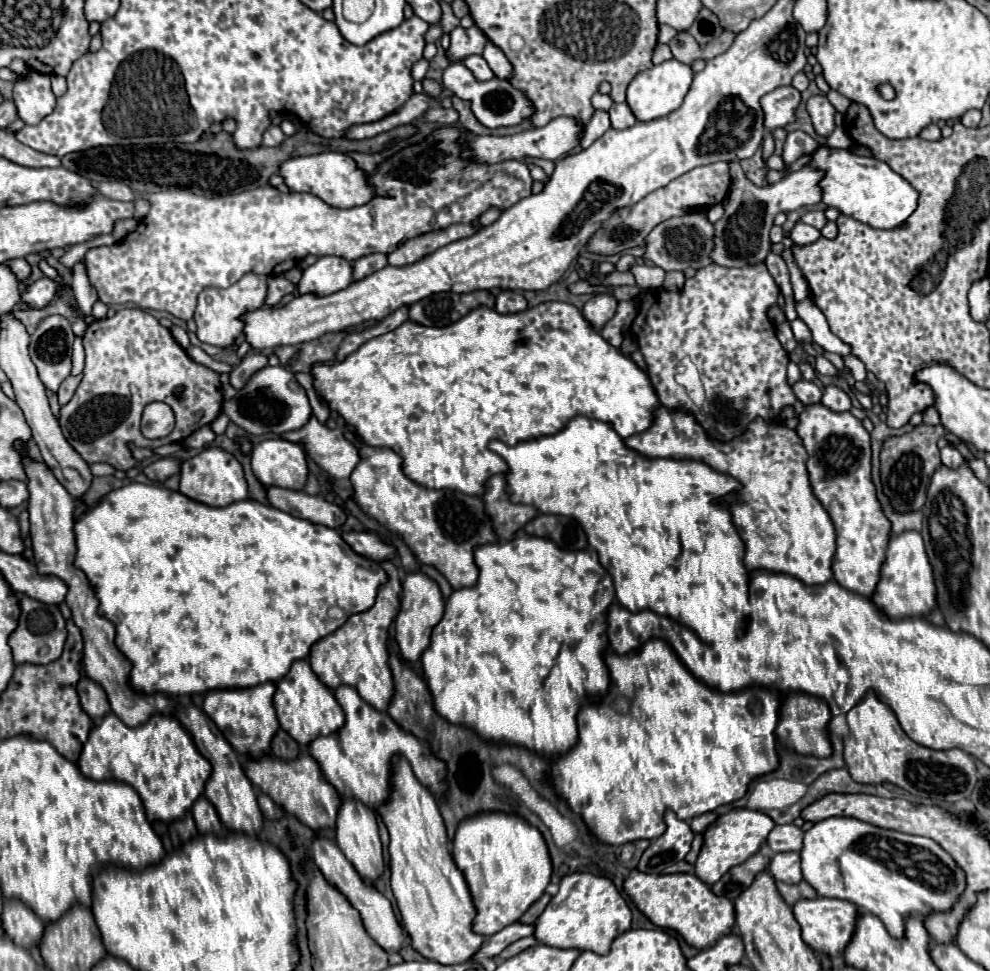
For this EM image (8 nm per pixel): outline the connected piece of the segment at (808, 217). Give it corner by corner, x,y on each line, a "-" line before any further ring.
813,208
813,210
807,210
807,212
801,216
801,222
811,224
811,226
815,226
817,230
821,230
821,228
825,226
827,218
823,216
823,210
821,210
821,208

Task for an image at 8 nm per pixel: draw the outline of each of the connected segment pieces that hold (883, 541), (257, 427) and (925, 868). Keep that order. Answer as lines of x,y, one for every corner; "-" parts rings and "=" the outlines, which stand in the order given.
795,404
795,410
799,416
797,434
809,452
807,470
813,492
829,512
837,534
837,550
831,566
833,578
851,592
871,596
879,582
879,568
885,560
891,524
881,512
875,486
871,482
869,432
851,412
839,414
823,404
=
265,366
265,368
257,370
249,378
249,382
241,390
237,390
237,394
231,400
225,400
223,412
239,428
243,428
245,432
255,434
255,436
283,434
289,430
299,430
313,416
305,388
283,366
=
825,818
815,822
803,838
801,856
801,872
803,880
809,882
821,896
849,900
857,908
865,908
867,912
875,914
887,928
887,932
895,938
903,938
905,932
905,918
911,914
927,916
935,910
949,910
957,896
965,890
965,874
955,864
955,860
931,838
911,836
897,830
885,830
857,818

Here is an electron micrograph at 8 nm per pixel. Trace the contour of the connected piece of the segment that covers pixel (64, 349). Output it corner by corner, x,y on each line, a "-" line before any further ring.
59,314
43,318
31,334
31,360
37,366
39,380
51,392
57,392
59,384
71,372
73,340
75,334
71,332
71,320

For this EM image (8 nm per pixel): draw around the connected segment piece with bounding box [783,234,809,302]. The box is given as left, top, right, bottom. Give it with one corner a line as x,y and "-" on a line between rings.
785,234
783,244
785,244
785,252
783,252
783,256
785,256
787,266
789,266
789,272
791,272
791,286
793,286
793,294
795,294
795,300
797,300
797,302
801,302
801,300
805,300
805,298
809,296
809,286
807,286
805,278
801,276
799,268
797,268
797,266
795,266
795,262
793,262
793,256
791,256
791,244
793,244
793,242
791,242
789,234

